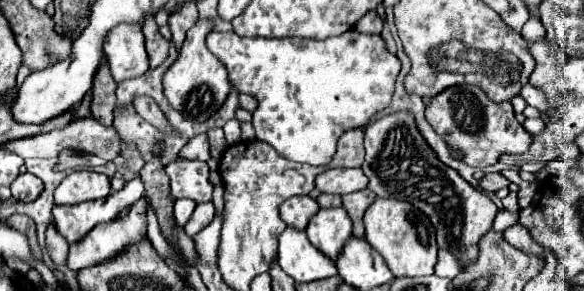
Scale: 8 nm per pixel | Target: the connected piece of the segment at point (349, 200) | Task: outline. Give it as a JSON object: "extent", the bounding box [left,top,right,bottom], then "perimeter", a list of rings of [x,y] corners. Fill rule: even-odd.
{"extent":[342,189,376,237],"perimeter":[[[362,189],[362,191],[348,193],[348,195],[342,197],[344,209],[346,209],[346,213],[350,215],[350,219],[354,223],[354,237],[364,237],[362,217],[364,217],[364,211],[372,205],[374,199],[376,199],[376,195],[370,189]]]}

